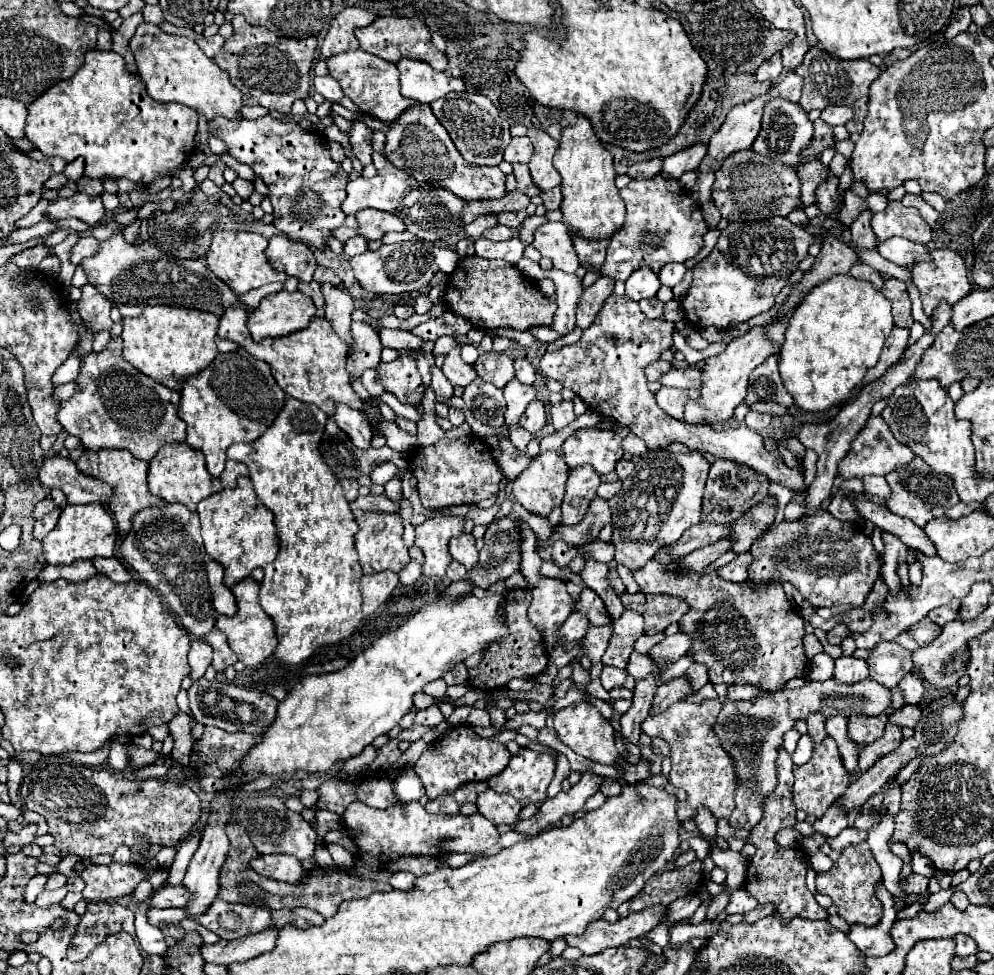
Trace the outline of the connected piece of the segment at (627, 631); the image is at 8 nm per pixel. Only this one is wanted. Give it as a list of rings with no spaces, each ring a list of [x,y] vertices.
[[[626,610],[612,628],[614,634],[610,638],[606,654],[602,656],[602,664],[624,668],[630,654],[634,652],[634,642],[644,634],[644,620],[640,614]]]

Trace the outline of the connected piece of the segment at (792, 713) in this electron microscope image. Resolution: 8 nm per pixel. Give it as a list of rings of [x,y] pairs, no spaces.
[[[862,680],[852,686],[844,686],[838,682],[806,682],[796,690],[776,690],[770,694],[760,694],[750,700],[740,702],[724,702],[718,712],[716,726],[712,726],[714,734],[720,738],[724,750],[734,760],[736,766],[736,808],[728,818],[732,828],[754,828],[762,818],[762,804],[776,790],[776,760],[778,750],[782,748],[784,734],[794,728],[798,720],[806,720],[810,712],[820,712],[826,718],[830,716],[852,716],[852,714],[868,714],[878,716],[890,704],[890,690],[886,686],[876,686],[874,682]]]

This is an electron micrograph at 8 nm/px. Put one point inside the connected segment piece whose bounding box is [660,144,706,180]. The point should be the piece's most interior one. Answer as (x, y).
(674, 166)

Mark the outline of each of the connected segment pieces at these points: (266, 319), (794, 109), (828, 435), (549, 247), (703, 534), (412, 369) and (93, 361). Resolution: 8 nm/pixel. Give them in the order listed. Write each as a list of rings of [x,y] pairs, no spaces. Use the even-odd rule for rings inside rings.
[[[280,290],[262,298],[260,306],[248,316],[248,330],[256,342],[270,336],[286,336],[308,326],[316,306],[300,292]]]
[[[772,98],[766,102],[764,112],[762,112],[762,128],[758,138],[752,144],[752,150],[760,156],[766,156],[770,160],[782,162],[794,170],[798,170],[804,164],[802,158],[802,150],[810,146],[814,134],[814,126],[812,120],[808,118],[808,112],[792,100],[784,100],[784,98]]]
[[[942,304],[942,306],[936,310],[936,314],[932,316],[932,330],[926,332],[912,348],[908,348],[908,352],[902,356],[902,360],[898,360],[892,368],[888,368],[886,374],[880,376],[880,380],[868,384],[868,386],[856,396],[856,400],[850,400],[850,402],[836,414],[836,418],[830,420],[830,424],[804,424],[804,430],[798,430],[798,434],[794,434],[794,436],[798,436],[798,440],[800,440],[806,448],[812,448],[812,450],[818,454],[818,474],[816,474],[816,478],[814,478],[810,490],[808,490],[808,498],[806,498],[808,512],[818,510],[820,504],[822,504],[822,500],[830,496],[830,490],[832,490],[832,486],[834,486],[834,478],[836,478],[836,470],[838,470],[840,458],[844,458],[844,454],[850,450],[852,438],[858,434],[858,430],[860,430],[860,428],[864,426],[864,422],[868,420],[872,404],[878,402],[878,400],[884,398],[884,396],[890,396],[890,390],[894,390],[896,386],[902,386],[902,384],[908,382],[908,378],[912,376],[914,368],[918,366],[918,362],[920,362],[924,350],[934,342],[934,334],[940,332],[944,326],[950,324],[950,308],[952,308],[952,306],[944,306],[944,304]]]
[[[546,222],[544,226],[538,226],[534,232],[534,244],[532,244],[542,256],[548,256],[556,270],[574,274],[578,270],[578,258],[572,246],[572,238],[568,230],[564,230],[562,222]]]
[[[696,524],[692,526],[676,544],[672,546],[666,546],[666,548],[660,548],[654,556],[654,560],[658,560],[660,564],[668,564],[668,562],[676,562],[676,560],[682,560],[684,556],[688,556],[690,552],[702,548],[702,546],[708,546],[708,544],[714,544],[718,542],[722,536],[728,534],[728,526],[712,526],[712,524]]]
[[[398,356],[394,362],[380,362],[376,372],[378,382],[402,404],[420,404],[425,386],[412,356]]]
[[[114,336],[100,354],[90,352],[84,356],[74,382],[76,392],[70,400],[62,402],[58,422],[68,434],[80,438],[86,450],[124,448],[136,458],[150,462],[164,444],[186,438],[186,426],[178,418],[180,394],[134,370],[134,366],[122,358],[120,336]]]

